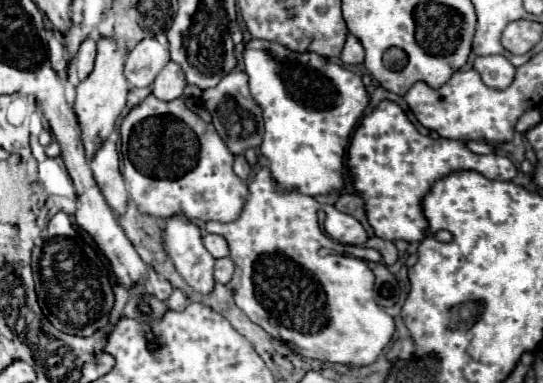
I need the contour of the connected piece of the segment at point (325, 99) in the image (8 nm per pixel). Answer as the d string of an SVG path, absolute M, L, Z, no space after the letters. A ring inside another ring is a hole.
M250 39L244 49L244 71L248 75L252 99L262 107L264 139L260 145L262 155L270 161L270 173L280 189L296 189L302 195L324 195L338 191L344 185L342 161L350 135L368 107L368 93L358 73L330 63L316 53L296 53L280 43L264 39Z

